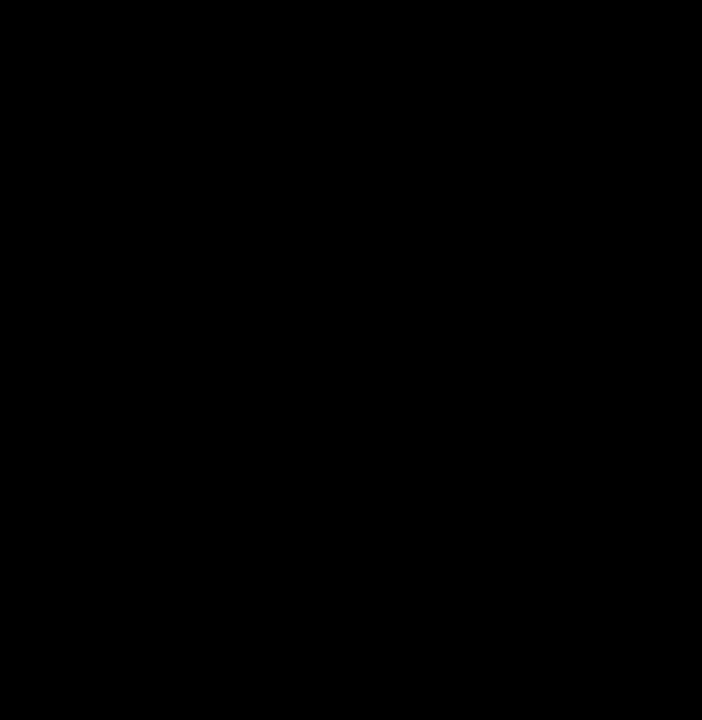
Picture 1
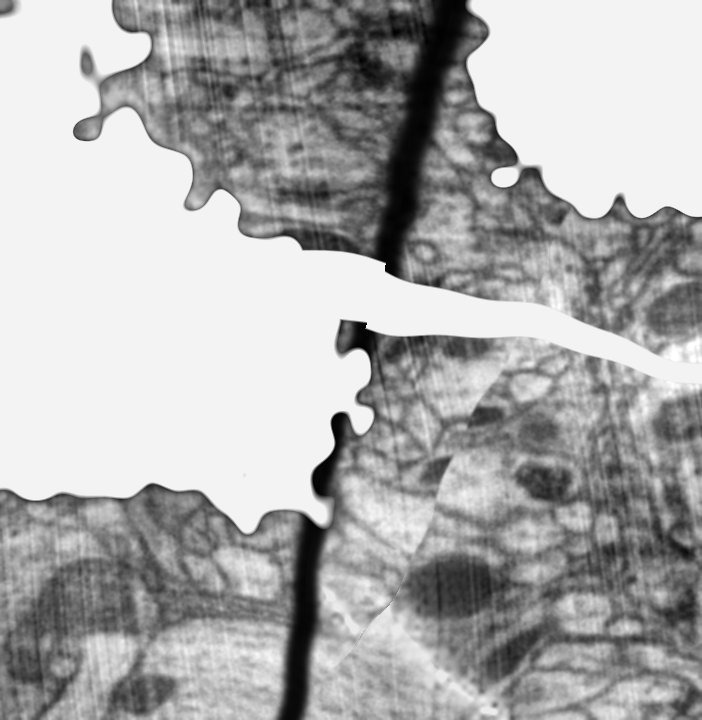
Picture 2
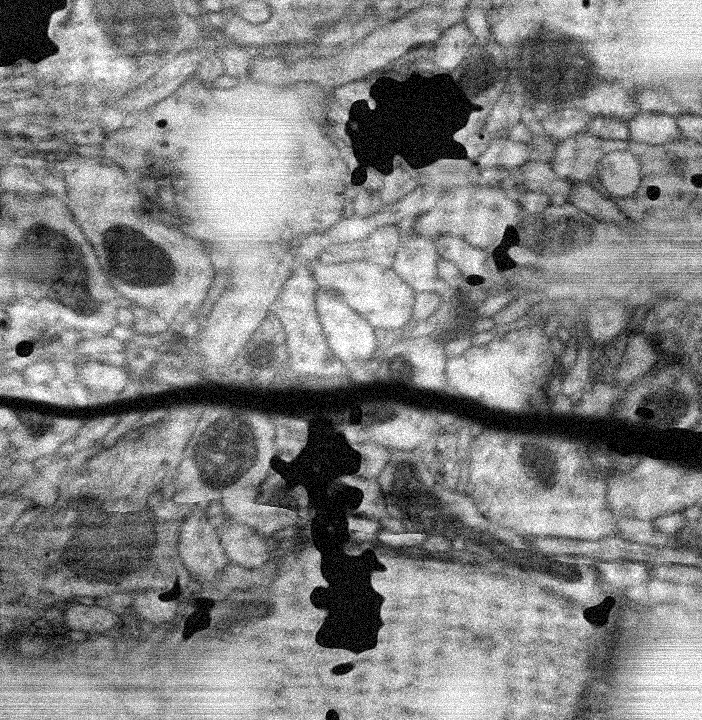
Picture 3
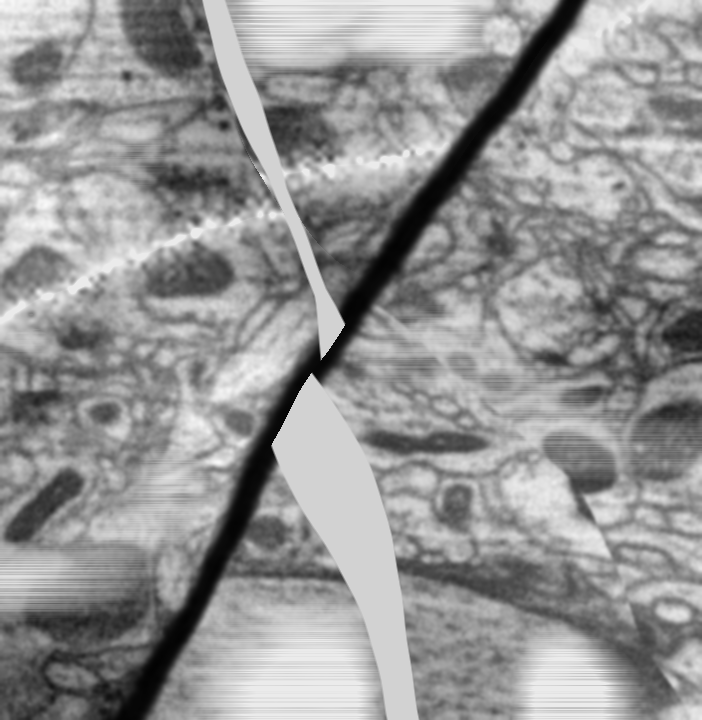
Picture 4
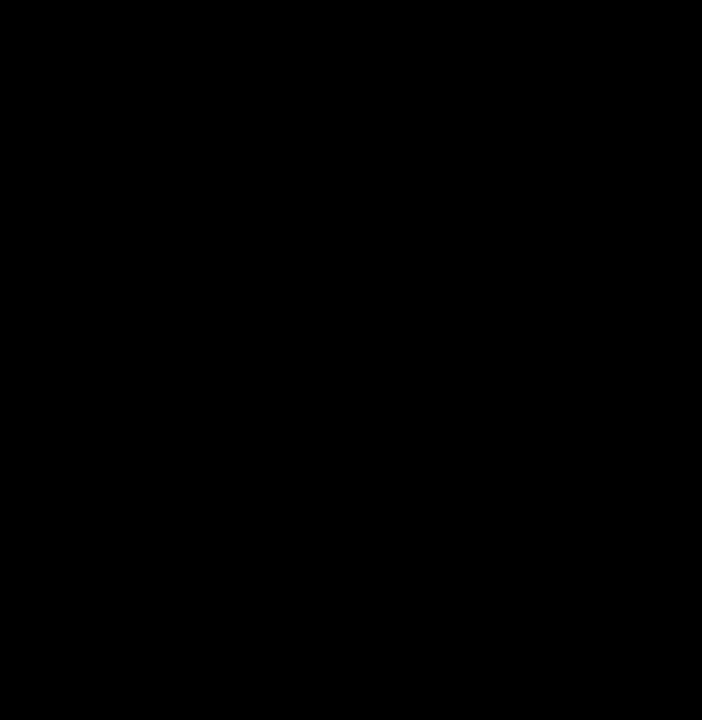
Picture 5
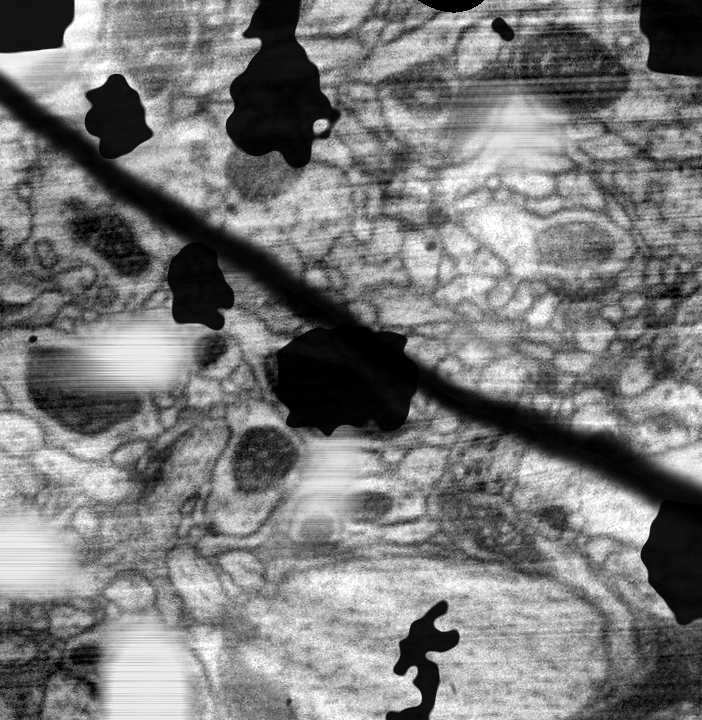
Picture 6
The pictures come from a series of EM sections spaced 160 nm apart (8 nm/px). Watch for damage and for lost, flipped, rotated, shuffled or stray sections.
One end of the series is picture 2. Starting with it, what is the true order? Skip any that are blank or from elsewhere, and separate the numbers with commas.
2, 4, 3, 6

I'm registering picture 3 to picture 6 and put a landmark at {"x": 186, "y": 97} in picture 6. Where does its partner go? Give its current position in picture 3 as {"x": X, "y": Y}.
{"x": 174, "y": 81}

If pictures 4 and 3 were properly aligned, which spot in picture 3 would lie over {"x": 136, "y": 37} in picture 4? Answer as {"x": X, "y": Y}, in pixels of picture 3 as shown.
{"x": 108, "y": 18}

